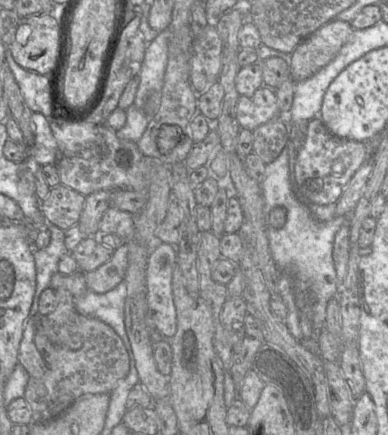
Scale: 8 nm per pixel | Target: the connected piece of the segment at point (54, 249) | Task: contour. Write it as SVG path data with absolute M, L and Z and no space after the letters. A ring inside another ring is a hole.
M47 223L51 240L43 249L34 249L36 267L36 291L29 317L38 315L39 299L43 290L48 287L54 290L61 285L63 274L58 271L58 263L62 256L70 253L65 246L65 231L54 224Z

